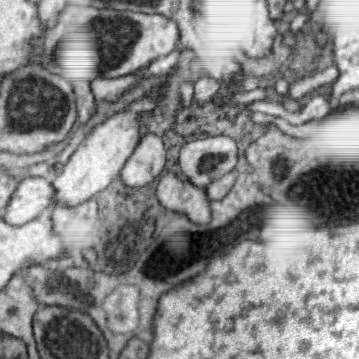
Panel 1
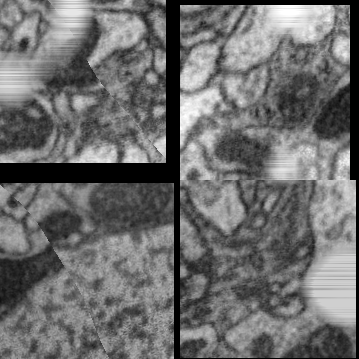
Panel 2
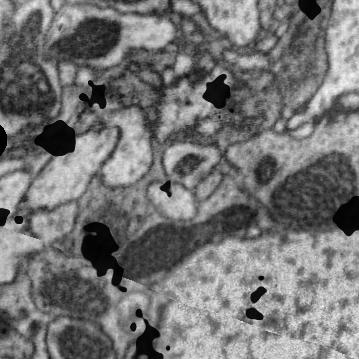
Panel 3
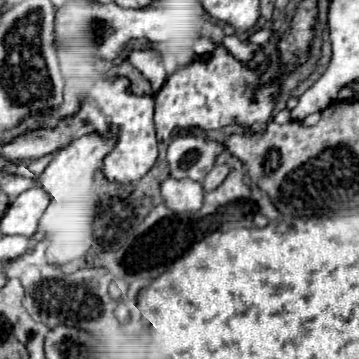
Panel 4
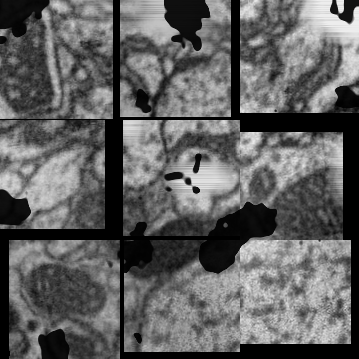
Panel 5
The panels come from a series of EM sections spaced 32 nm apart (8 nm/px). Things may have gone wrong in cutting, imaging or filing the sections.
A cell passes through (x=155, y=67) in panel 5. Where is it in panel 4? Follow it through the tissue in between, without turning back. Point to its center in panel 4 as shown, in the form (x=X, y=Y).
(x=150, y=61)

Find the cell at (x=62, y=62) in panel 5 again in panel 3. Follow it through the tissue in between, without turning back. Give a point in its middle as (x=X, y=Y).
(x=67, y=72)

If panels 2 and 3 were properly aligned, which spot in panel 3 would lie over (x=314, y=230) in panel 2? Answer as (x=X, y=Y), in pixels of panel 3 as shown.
(x=329, y=55)

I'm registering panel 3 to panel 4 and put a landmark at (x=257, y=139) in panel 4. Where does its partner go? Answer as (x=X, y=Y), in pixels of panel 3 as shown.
(x=251, y=149)

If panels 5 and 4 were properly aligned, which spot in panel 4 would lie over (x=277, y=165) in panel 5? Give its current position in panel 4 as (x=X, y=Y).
(x=286, y=143)

